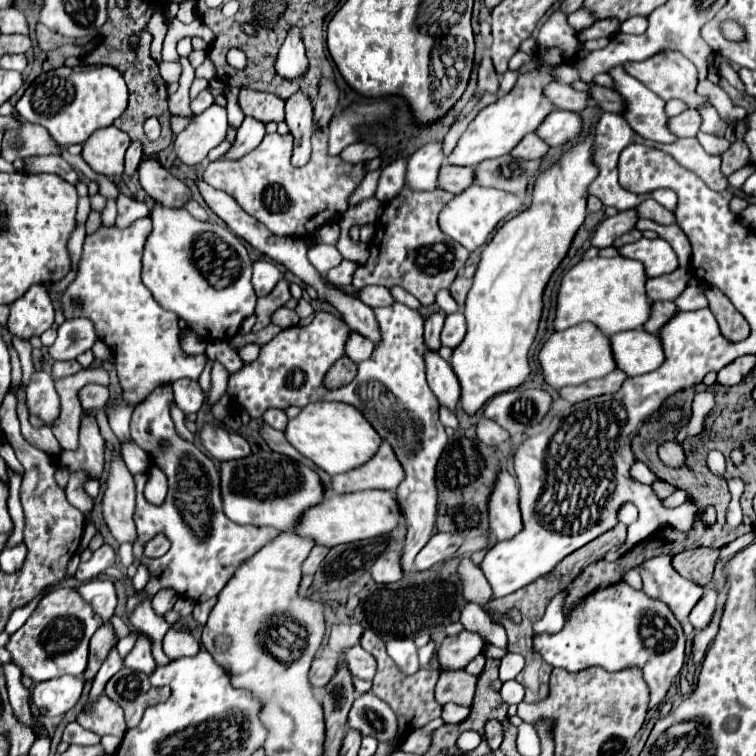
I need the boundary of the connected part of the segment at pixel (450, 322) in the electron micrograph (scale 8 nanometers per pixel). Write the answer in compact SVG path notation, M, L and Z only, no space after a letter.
M462 312L448 314L446 322L444 322L444 328L442 328L442 346L456 348L464 340L464 334L466 334L464 314Z

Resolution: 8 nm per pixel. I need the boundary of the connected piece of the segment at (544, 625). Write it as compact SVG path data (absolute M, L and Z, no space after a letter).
M562 590L562 594L556 594L550 604L546 606L546 614L540 622L534 624L534 632L544 632L544 634L554 634L560 632L564 626L564 602L566 602L568 590Z

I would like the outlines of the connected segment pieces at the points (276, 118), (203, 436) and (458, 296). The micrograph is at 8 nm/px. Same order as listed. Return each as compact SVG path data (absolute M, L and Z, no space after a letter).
M242 88L238 94L238 104L244 116L252 116L264 124L284 122L284 102L274 94Z
M206 424L200 432L200 440L202 440L204 448L220 462L238 460L238 458L244 458L250 454L250 444L242 436L228 434L220 426Z
M458 276L458 278L454 280L454 284L450 286L450 294L452 294L452 298L458 302L460 308L464 306L464 300L466 300L466 294L468 294L470 286L472 286L472 280L470 280L470 278L464 278L464 276Z

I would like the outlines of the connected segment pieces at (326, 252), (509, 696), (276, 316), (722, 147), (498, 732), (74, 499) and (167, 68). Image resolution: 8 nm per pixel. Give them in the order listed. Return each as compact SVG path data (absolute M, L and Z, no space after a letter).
M318 242L312 248L308 248L308 260L312 262L312 266L316 266L316 270L326 274L330 268L342 262L342 254L334 246Z
M510 680L503 683L500 694L506 704L520 704L524 700L525 689L516 680Z
M280 308L280 310L276 310L276 312L272 314L270 320L272 320L276 326L280 326L280 328L296 326L296 324L300 322L300 318L296 316L296 312L294 312L294 310L288 310L288 308Z
M698 134L698 140L702 142L702 146L704 146L710 154L716 154L716 156L722 156L722 154L730 148L730 142L728 142L726 138L718 138L718 136Z
M488 720L484 726L484 740L488 742L490 750L498 750L502 742L502 726L496 720Z
M76 472L76 474L70 474L70 480L68 480L68 484L66 484L66 498L68 498L68 502L74 506L74 508L78 508L80 512L90 512L92 510L92 506L94 506L94 500L84 492L84 482L86 482L86 478L84 478L84 474L80 474L80 472Z
M160 62L160 74L166 84L178 82L180 80L180 66L172 64L172 62Z

